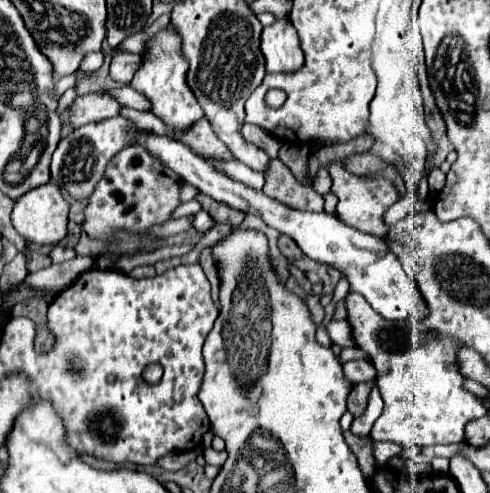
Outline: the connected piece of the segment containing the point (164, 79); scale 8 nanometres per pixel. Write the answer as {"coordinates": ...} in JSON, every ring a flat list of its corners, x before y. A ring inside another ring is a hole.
{"coordinates":[[167,23,153,39,149,39,145,43,143,61,141,61,139,69,135,71,131,87,141,91,151,101,151,105,153,105,151,111,157,117,161,117,169,127,187,129,203,117,203,109,199,107,195,95,191,93,191,89,187,85,189,65,187,65,187,59,183,57,183,53,181,53,181,59,163,59,163,55,169,55,175,51,181,53,181,35,175,31,175,27,171,23]]}

